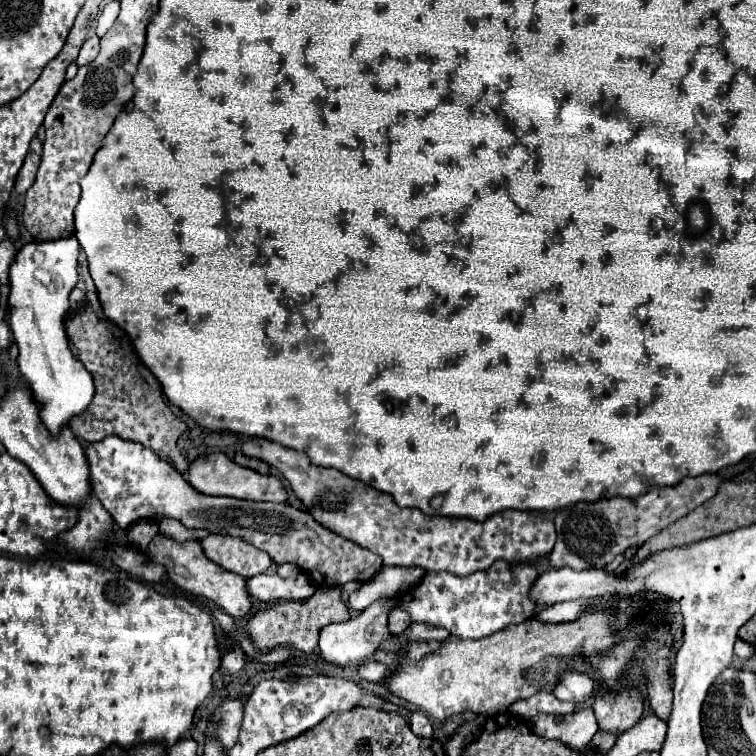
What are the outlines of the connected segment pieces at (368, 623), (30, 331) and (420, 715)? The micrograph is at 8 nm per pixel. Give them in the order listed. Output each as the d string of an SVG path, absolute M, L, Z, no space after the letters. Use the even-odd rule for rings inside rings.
M380 600L360 612L356 618L350 618L342 624L330 624L320 632L320 658L324 658L328 664L334 664L338 668L344 666L360 666L384 640L390 638L388 630L388 612L394 608L392 600Z
M74 236L58 238L52 242L30 242L24 244L12 266L10 266L10 294L8 294L8 324L12 328L14 340L20 348L18 354L18 366L20 372L34 396L34 402L40 406L40 420L48 428L52 436L60 434L60 428L66 428L72 418L80 416L80 412L86 412L88 404L94 396L94 380L90 372L80 364L80 360L70 352L68 348L68 336L64 332L64 316L68 316L68 294L76 286L78 280L78 252L80 242Z
M410 712L410 728L420 738L432 738L434 736L432 722L424 712Z

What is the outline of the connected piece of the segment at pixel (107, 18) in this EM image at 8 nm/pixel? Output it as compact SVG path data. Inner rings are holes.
M112 2L106 10L108 12L102 12L100 14L100 18L98 18L98 28L96 28L96 34L102 38L110 28L112 28L112 24L116 22L116 18L118 18L118 2Z

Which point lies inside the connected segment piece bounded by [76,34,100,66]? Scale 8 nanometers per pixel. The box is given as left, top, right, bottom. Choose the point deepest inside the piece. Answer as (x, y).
(91, 47)

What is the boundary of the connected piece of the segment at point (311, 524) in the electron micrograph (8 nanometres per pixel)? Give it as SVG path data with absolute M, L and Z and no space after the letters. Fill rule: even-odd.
M108 436L108 440L92 442L86 448L86 458L90 462L92 470L92 486L98 500L104 504L104 508L112 514L118 528L128 528L136 518L146 520L162 520L162 518L176 518L186 528L206 528L212 534L230 534L242 540L248 540L252 546L264 550L270 554L270 558L276 564L292 562L300 566L304 574L308 574L316 586L342 586L350 580L354 582L368 582L376 570L382 568L380 556L374 552L368 552L364 548L358 548L358 544L352 544L352 540L344 540L342 536L336 536L328 528L322 528L320 522L314 520L314 516L306 510L294 508L290 502L248 502L238 498L222 498L222 496L206 496L196 492L180 472L176 472L166 460L160 460L150 448L142 448L136 442L122 440L118 436Z

